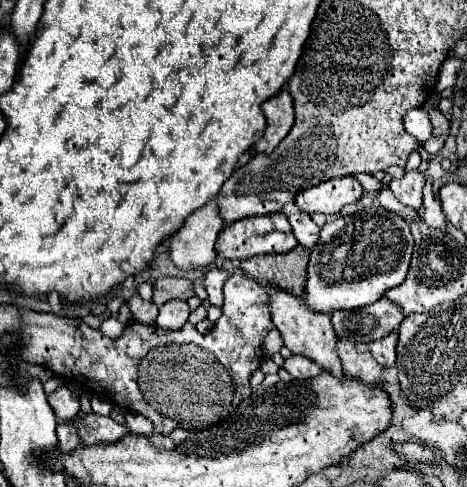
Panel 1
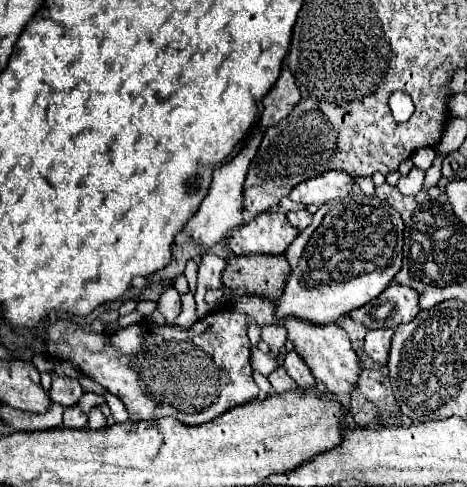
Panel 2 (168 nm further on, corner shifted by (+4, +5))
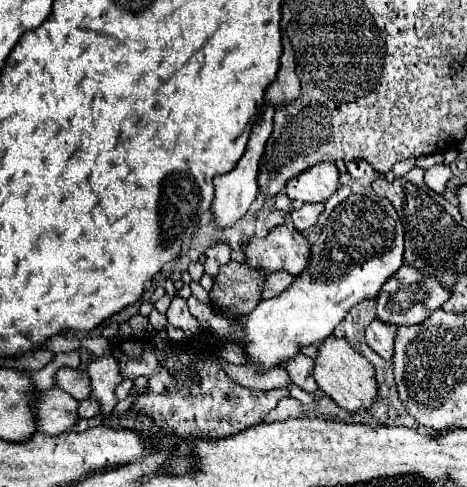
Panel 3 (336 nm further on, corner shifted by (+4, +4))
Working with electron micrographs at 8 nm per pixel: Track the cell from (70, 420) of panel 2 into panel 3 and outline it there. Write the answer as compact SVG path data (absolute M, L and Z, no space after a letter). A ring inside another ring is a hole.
M88 397L88 399L80 401L78 415L80 415L82 419L90 419L90 417L100 415L100 403L96 403L96 399L92 399L92 397Z

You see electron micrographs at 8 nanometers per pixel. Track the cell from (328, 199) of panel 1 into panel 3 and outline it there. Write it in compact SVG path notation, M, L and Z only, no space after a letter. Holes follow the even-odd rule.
M318 163L304 175L290 179L286 193L304 203L324 203L338 189L338 169L334 163Z

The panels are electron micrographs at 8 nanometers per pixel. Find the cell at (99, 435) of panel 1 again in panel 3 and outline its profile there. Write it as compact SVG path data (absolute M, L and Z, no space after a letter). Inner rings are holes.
M110 357L94 359L88 363L88 375L92 381L92 397L102 403L102 413L108 415L118 403L114 391L124 381L124 377L120 377L118 363Z

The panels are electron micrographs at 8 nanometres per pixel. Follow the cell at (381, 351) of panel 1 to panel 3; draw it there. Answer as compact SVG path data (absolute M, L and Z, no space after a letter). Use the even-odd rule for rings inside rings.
M380 319L372 321L368 327L366 327L366 341L368 345L380 355L384 357L386 361L392 359L392 347L394 347L394 337L396 337L396 325L388 325L388 323L382 323Z

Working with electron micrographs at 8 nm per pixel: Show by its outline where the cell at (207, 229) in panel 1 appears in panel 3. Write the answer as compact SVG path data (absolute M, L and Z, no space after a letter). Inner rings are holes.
M266 103L266 109L258 115L258 119L252 125L252 133L250 133L250 141L248 141L248 149L242 155L242 159L238 161L238 165L224 175L214 177L214 187L216 187L216 197L212 203L212 213L214 213L214 221L218 223L218 227L228 227L234 225L240 217L246 215L250 203L256 199L256 175L258 175L258 165L264 153L264 145L268 141L268 137L272 135L272 127L274 127L274 111L276 107L272 107L270 103Z

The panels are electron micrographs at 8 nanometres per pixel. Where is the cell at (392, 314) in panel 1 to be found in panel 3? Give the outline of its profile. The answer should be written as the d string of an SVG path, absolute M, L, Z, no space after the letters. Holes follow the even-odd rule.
M402 265L388 283L380 289L378 295L378 305L376 305L376 315L380 321L388 325L418 325L428 315L432 315L436 309L440 309L448 299L448 289L444 289L436 277L424 275L418 267L412 265Z

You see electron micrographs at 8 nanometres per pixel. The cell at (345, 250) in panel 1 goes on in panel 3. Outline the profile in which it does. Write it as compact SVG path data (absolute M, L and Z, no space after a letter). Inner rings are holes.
M374 191L352 193L342 201L324 225L318 243L312 245L308 269L294 283L268 301L260 301L244 321L240 347L256 373L266 373L296 357L302 347L320 345L332 329L360 301L378 295L382 285L398 271L404 253L404 227L392 203Z

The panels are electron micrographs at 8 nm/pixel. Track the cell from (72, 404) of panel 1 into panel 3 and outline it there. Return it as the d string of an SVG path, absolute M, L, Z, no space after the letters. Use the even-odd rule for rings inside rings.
M60 367L56 373L56 383L60 389L70 393L74 399L82 401L90 395L90 383L88 383L88 373L80 369L70 369L70 367Z

